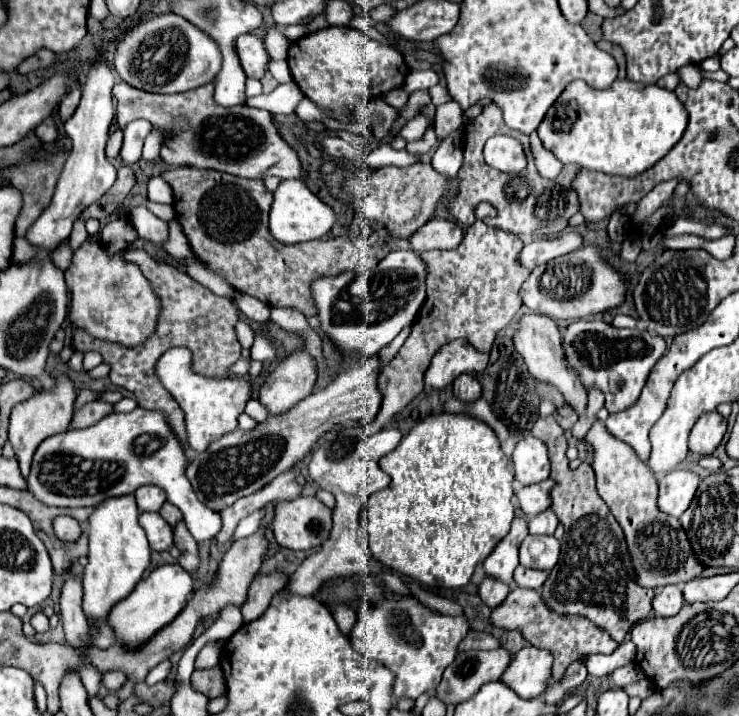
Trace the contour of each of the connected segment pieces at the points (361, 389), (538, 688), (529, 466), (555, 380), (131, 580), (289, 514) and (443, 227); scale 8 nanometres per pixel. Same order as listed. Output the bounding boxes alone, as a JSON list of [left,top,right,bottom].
[[186,355,382,511],[502,647,554,699],[514,435,550,485],[514,315,588,417],[84,495,150,619],[272,497,332,549],[410,219,464,253]]

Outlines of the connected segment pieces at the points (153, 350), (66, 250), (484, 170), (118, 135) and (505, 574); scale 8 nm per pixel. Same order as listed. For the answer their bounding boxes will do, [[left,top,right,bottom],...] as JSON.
[[74,249,240,443],[52,243,72,269],[442,105,580,235],[106,129,122,159],[484,515,528,587]]

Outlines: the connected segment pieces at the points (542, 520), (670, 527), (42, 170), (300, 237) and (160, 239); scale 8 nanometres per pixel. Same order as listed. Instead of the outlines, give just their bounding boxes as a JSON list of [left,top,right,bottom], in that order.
[[530,509,558,535],[584,419,704,587],[2,151,66,237],[270,179,336,243],[130,207,168,245]]

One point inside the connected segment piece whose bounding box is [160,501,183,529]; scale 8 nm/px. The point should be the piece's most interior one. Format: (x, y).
(172, 514)

